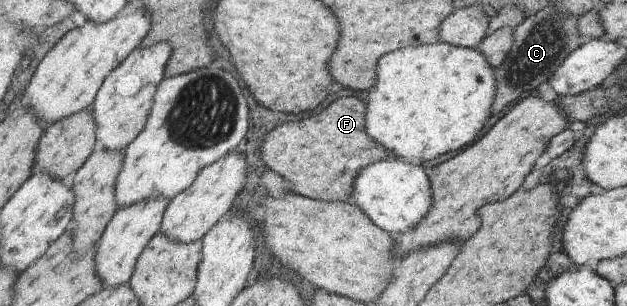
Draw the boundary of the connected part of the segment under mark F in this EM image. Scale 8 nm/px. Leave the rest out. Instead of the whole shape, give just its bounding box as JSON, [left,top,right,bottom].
[260,97,393,202]

